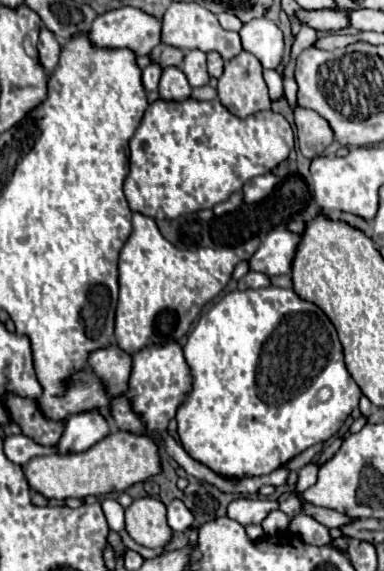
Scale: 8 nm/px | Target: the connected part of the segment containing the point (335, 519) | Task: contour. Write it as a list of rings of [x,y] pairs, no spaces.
[[[303,501],[303,511],[307,515],[311,515],[313,519],[317,519],[321,525],[333,529],[333,527],[343,527],[343,525],[349,525],[353,519],[343,515],[343,513],[337,513],[333,509],[323,509],[323,507],[311,507],[309,503]]]

